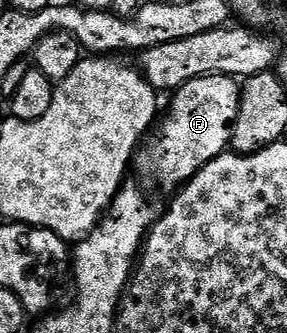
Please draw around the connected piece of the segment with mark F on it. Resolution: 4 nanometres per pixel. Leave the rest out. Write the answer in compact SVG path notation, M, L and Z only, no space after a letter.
M206 75L189 81L174 92L168 119L155 143L155 168L151 175L165 190L174 192L198 173L209 161L224 154L231 146L231 131L239 112L241 87L230 75Z

